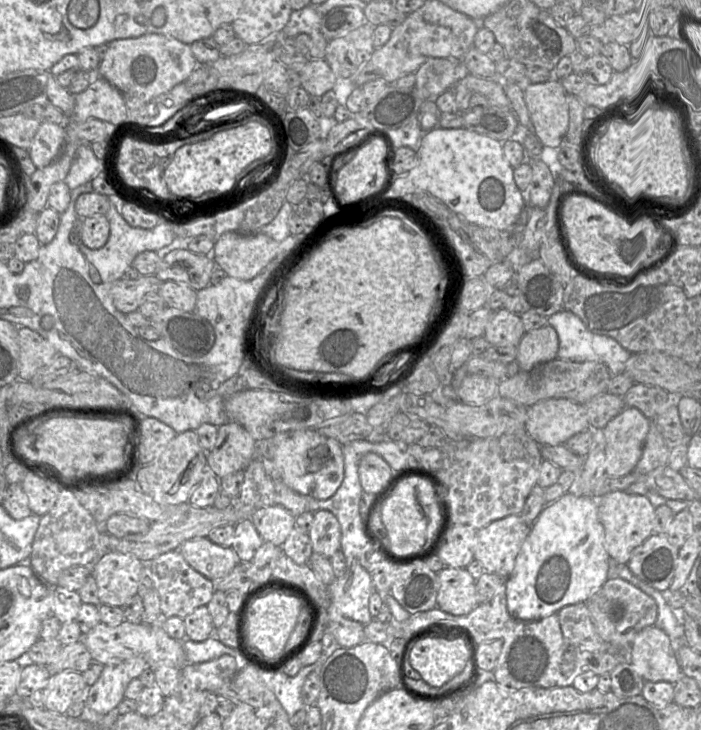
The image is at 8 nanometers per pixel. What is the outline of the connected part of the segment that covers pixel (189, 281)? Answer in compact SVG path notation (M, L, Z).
M175 237L174 243L165 248L155 275L161 282L182 282L199 291L210 284L215 267L211 255L192 253Z

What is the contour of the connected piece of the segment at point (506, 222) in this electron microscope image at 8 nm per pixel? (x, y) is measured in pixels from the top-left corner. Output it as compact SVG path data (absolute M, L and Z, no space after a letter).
M436 127L426 131L421 139L418 165L407 174L399 175L406 175L416 187L442 200L466 222L504 231L517 221L524 198L514 181L514 168L504 157L502 143L465 128Z

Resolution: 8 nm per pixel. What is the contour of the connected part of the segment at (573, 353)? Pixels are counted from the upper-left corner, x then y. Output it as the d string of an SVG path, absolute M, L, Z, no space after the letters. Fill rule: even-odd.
M565 309L548 317L547 322L555 329L559 338L558 359L576 362L597 361L604 363L612 375L624 372L625 363L632 354L615 339L589 331L577 315Z

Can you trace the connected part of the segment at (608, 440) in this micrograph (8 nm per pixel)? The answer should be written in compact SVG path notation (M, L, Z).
M625 407L601 430L605 438L606 475L622 477L632 473L640 460L651 425L639 409Z

